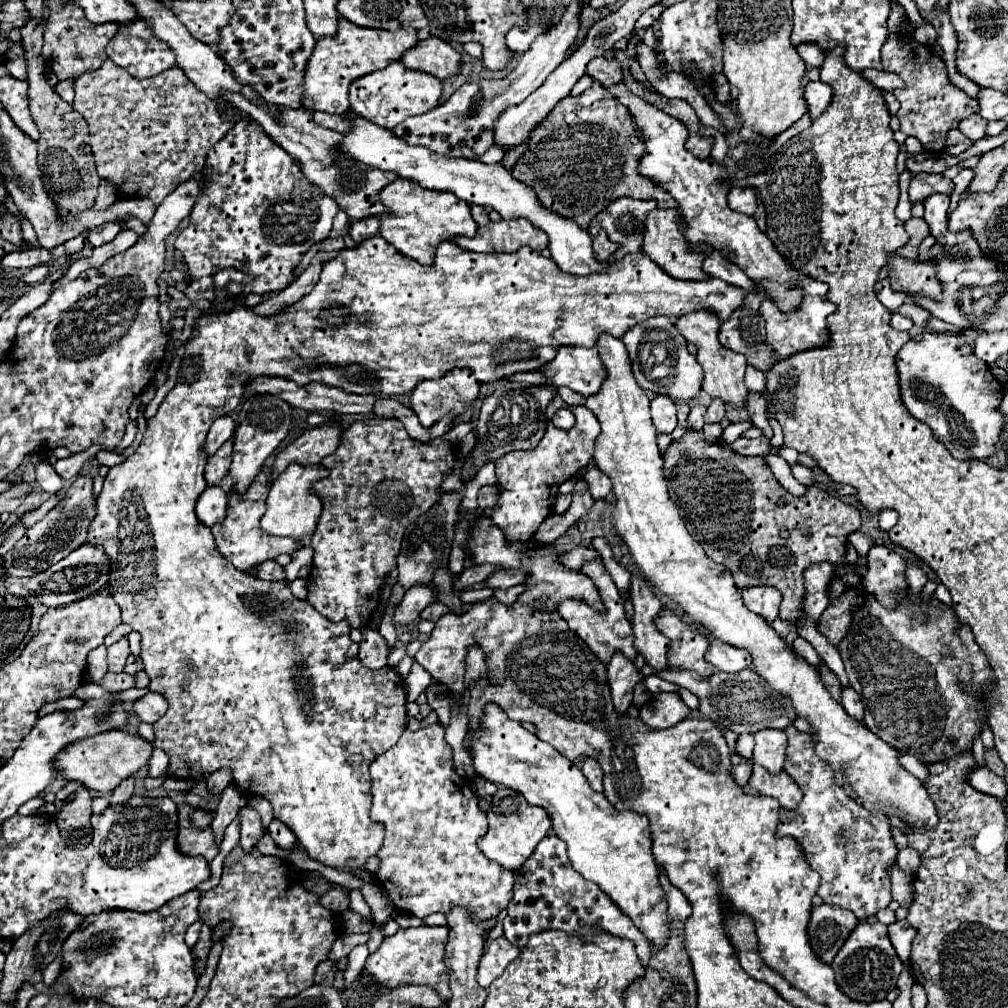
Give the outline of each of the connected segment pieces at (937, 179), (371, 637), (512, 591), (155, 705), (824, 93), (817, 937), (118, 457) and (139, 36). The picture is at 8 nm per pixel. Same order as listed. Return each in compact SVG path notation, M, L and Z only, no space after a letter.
M919 173L911 179L911 185L909 185L911 203L917 203L917 201L923 203L931 193L951 195L953 193L953 181L945 179L943 175L927 175L927 173Z
M363 629L363 639L359 645L359 659L369 669L381 669L387 665L389 647L377 629Z
M517 585L517 587L509 587L509 589L497 589L493 597L495 597L497 601L505 603L505 605L511 605L511 603L517 601L517 597L519 597L525 589L527 589L525 585Z
M151 691L139 701L135 701L133 709L143 723L157 723L165 715L165 709L169 709L169 703L165 703L165 697Z
M811 81L805 85L805 99L809 103L811 119L817 119L827 109L827 105L831 103L831 97L833 97L831 87L821 81L817 81L817 83Z
M825 903L821 907L813 907L807 929L813 953L823 963L831 963L857 923L857 917L847 909Z
M101 449L101 465L113 467L113 465L123 463L123 461L125 461L123 453L117 453L117 451L105 451L105 449Z
M143 19L125 25L107 45L107 55L129 75L137 79L155 77L175 65L175 55L167 45L153 37L153 31Z

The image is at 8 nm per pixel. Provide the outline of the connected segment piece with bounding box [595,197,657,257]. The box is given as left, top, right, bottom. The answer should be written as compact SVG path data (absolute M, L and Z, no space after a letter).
M621 197L611 201L601 215L595 217L601 229L607 231L613 243L619 243L619 253L613 257L625 257L627 253L639 253L643 245L645 217L649 211L657 209L655 201L641 201L631 197Z

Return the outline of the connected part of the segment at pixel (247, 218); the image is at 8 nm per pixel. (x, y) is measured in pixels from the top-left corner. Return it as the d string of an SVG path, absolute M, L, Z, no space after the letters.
M247 117L239 119L233 129L229 129L229 133L217 145L213 145L213 149L209 149L203 179L203 193L197 197L191 209L191 225L187 225L175 241L175 249L183 253L189 269L191 281L185 289L185 295L191 301L207 299L213 303L213 273L225 267L241 269L253 277L249 285L229 285L227 291L231 297L247 297L249 293L265 295L271 291L277 293L293 283L293 275L301 265L301 257L331 233L333 217L337 215L337 203L331 197L325 197L325 193L321 193L321 189L317 189L313 183L309 183L301 173L301 167L277 143L273 143L269 135L265 135L261 125Z

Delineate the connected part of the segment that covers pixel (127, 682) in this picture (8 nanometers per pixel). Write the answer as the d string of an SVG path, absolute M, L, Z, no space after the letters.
M105 673L101 687L107 691L125 691L135 687L135 677L127 673Z

